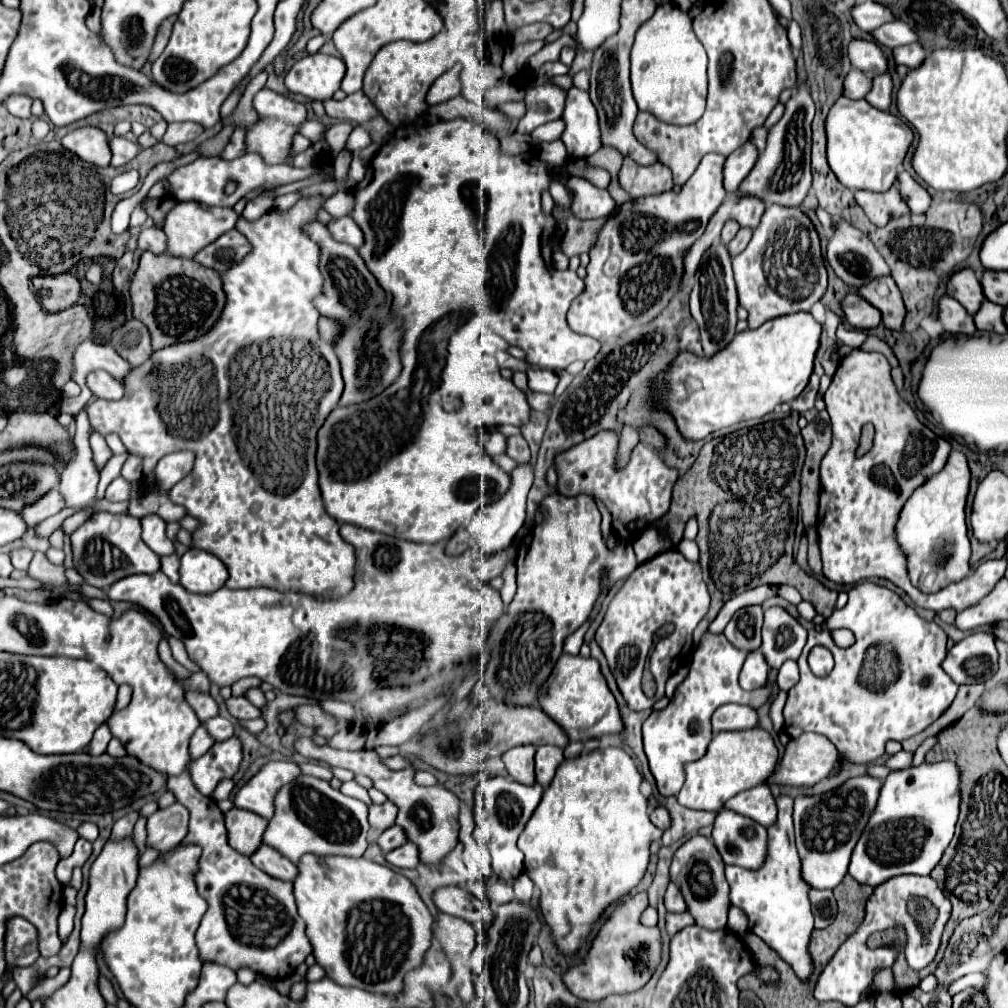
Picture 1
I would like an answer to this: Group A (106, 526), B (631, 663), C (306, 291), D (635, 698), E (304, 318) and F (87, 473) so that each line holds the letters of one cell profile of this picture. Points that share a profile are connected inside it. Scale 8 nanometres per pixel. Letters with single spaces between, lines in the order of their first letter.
A
B D
C E
F

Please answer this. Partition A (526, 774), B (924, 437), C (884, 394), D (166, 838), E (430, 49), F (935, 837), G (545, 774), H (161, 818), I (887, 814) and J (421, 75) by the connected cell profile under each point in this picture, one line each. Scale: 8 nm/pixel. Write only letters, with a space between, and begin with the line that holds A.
A
B C
D H
E J
F I
G

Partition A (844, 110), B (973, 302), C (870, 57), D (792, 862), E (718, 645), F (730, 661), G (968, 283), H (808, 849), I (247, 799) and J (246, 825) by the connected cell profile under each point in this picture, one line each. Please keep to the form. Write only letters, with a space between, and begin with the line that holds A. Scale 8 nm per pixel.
A
B G
C
D
E F
H
I
J

